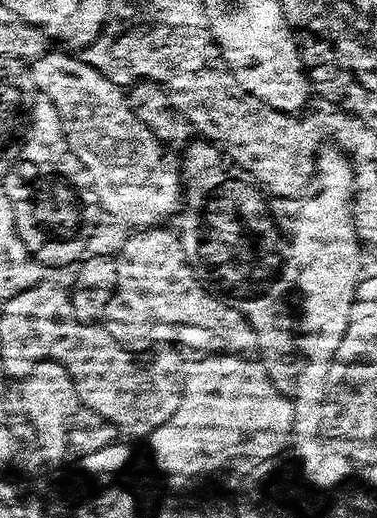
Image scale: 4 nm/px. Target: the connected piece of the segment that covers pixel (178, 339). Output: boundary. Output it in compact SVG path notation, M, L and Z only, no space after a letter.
M140 229L124 243L120 255L115 256L117 263L116 292L106 306L103 322L110 334L118 337L123 345L152 344L163 340L183 345L189 343L196 353L227 353L247 356L248 351L256 351L256 334L241 311L236 310L231 302L217 299L199 279L188 263L186 253L180 244L179 234L175 230Z

